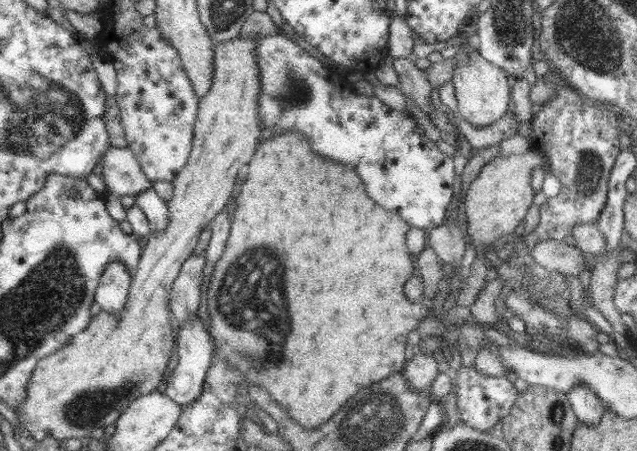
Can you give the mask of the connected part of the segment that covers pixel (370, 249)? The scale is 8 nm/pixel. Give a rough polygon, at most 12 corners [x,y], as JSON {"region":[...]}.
{"region":[[258,143],[215,352],[306,429],[403,369],[411,227]]}

